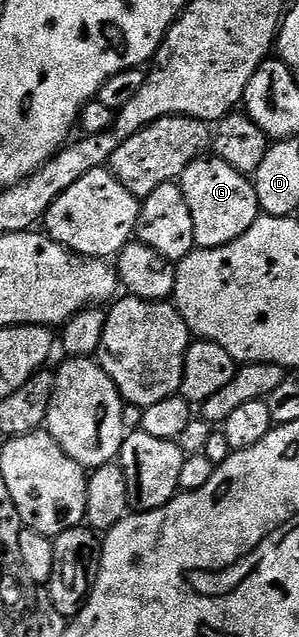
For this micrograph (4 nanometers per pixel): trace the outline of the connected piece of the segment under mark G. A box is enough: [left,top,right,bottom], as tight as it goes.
[181,156,261,250]

